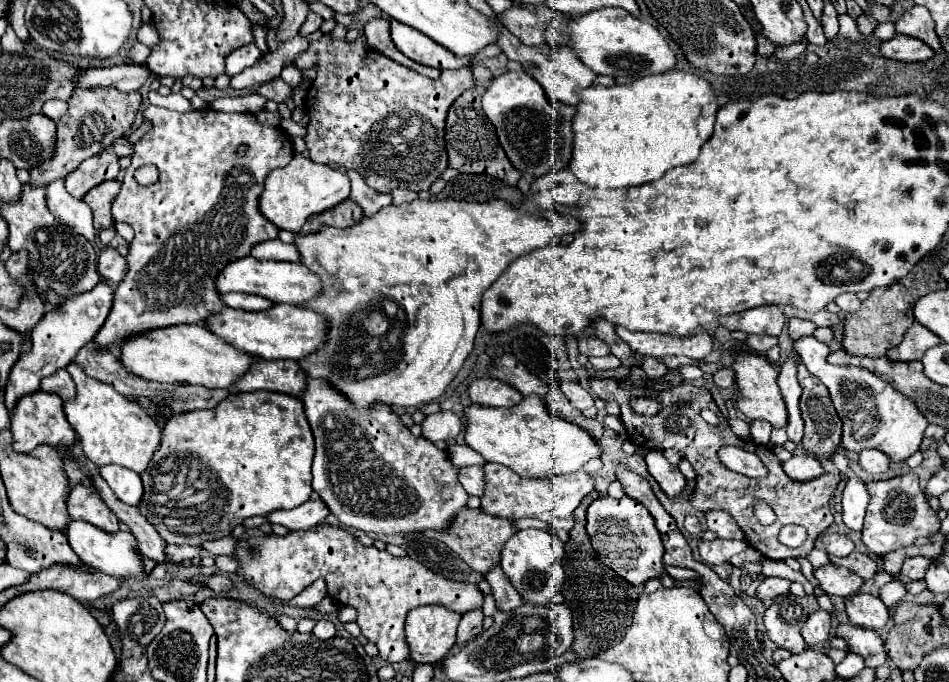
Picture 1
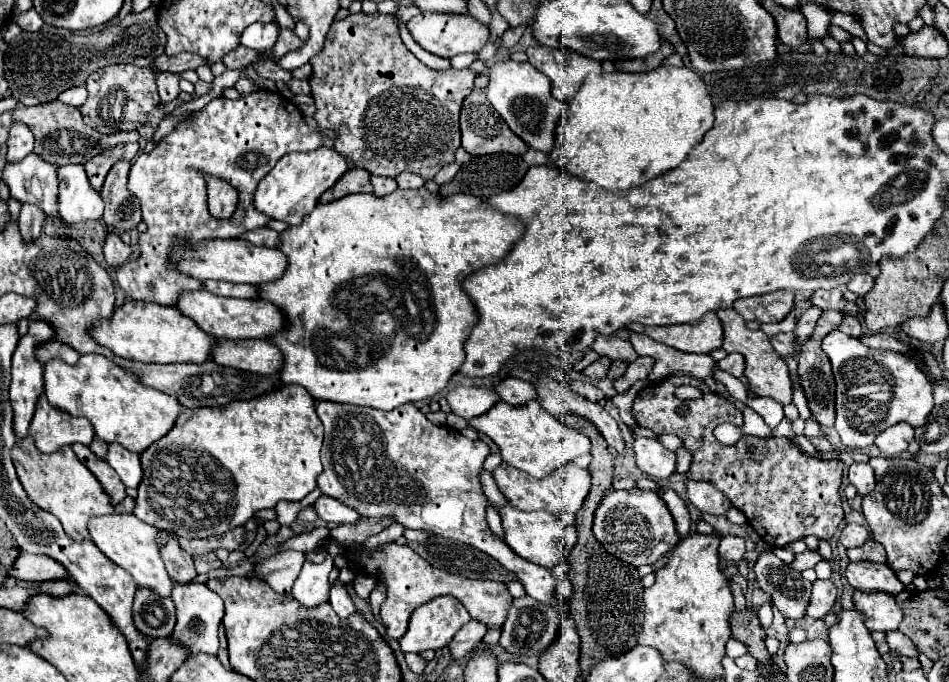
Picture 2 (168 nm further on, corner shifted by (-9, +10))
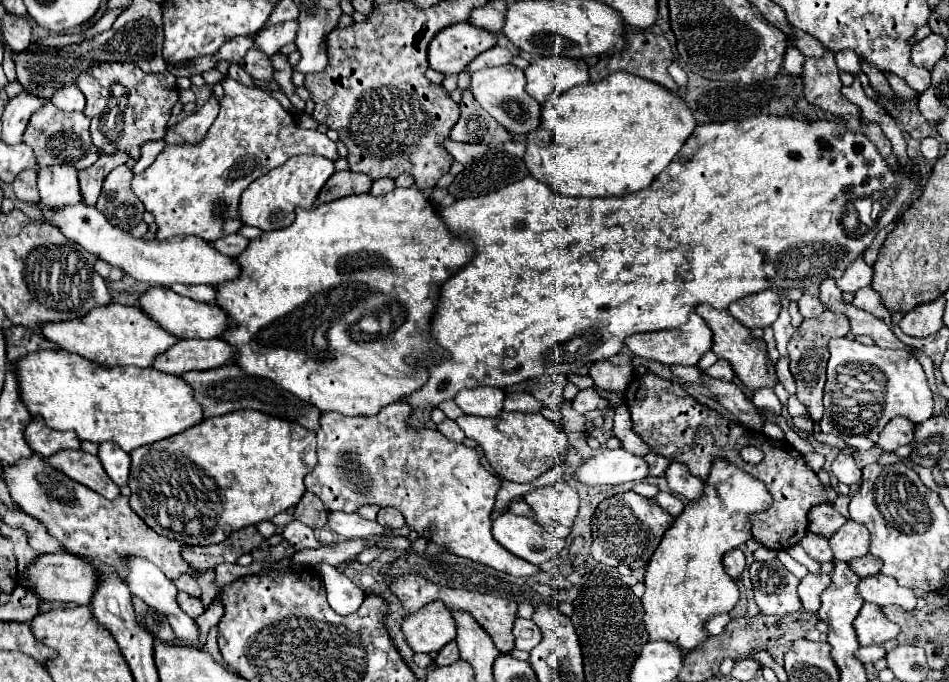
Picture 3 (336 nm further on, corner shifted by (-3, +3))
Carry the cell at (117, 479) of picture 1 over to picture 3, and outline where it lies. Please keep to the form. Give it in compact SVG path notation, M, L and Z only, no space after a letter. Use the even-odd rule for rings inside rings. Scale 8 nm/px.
M103 442L99 446L99 460L117 486L125 486L129 480L129 454L123 452L115 442Z

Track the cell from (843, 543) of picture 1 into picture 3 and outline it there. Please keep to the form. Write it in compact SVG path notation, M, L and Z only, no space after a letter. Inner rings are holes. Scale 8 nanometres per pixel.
M847 520L831 538L831 552L835 560L849 562L869 552L869 530L863 524Z

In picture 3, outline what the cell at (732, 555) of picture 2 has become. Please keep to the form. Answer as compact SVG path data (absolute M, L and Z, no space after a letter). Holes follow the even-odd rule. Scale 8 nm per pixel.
M735 548L735 550L725 552L723 564L725 564L725 572L727 572L731 578L741 576L741 572L745 570L745 554L743 554L743 550L741 550L741 548Z

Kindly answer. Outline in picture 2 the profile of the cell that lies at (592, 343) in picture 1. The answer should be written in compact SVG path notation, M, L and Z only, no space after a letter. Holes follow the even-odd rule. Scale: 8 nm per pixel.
M597 337L597 341L591 347L597 355L609 357L611 361L625 361L633 363L639 355L635 353L633 345L629 341L623 341L619 337Z

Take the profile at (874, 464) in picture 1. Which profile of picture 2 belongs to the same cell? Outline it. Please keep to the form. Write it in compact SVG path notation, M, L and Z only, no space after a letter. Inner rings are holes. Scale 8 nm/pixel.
M901 421L901 423L885 429L877 437L875 445L881 449L883 455L895 457L895 455L901 455L903 451L907 451L907 445L911 443L911 439L913 439L913 427L905 421Z

